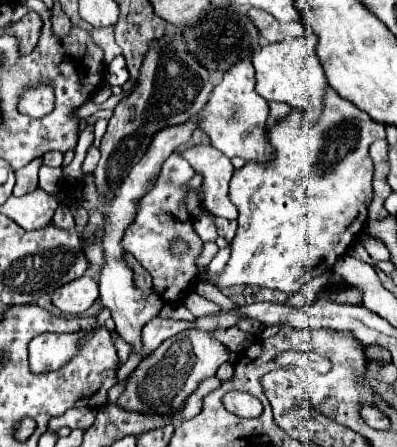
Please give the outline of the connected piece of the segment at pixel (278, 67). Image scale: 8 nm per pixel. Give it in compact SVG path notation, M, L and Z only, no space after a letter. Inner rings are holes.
M306 27L302 37L290 37L280 43L268 43L260 47L252 55L252 63L256 69L256 89L266 101L284 101L292 107L298 107L304 111L304 117L308 123L318 121L322 111L322 99L326 89L326 75L318 61L316 45L318 39L314 33Z

